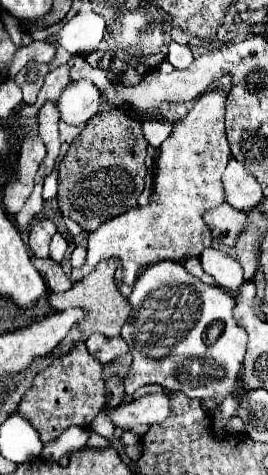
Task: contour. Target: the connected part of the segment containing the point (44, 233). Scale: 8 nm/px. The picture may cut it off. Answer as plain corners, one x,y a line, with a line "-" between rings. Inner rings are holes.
43,219
31,227
29,233
29,247
35,257
49,257
49,241
57,233
53,221

